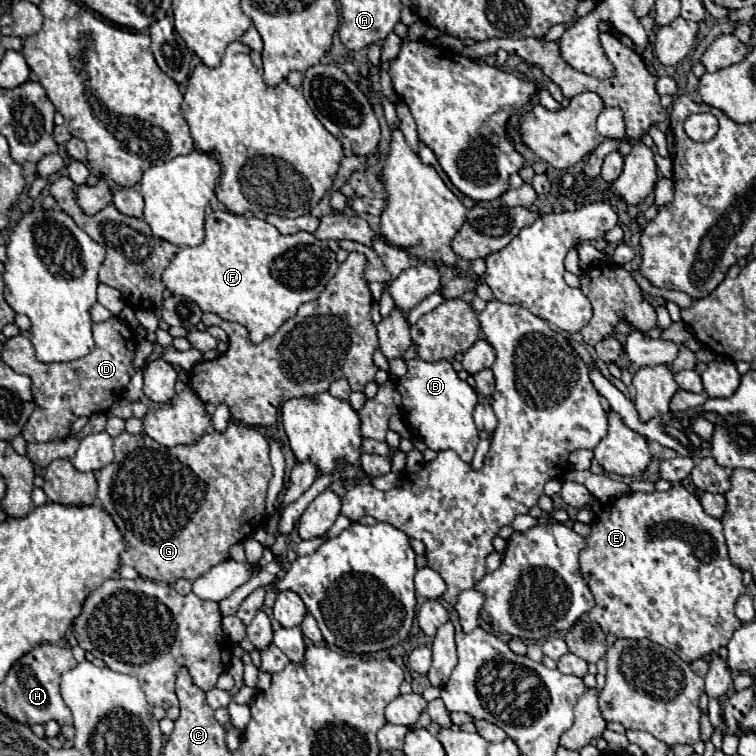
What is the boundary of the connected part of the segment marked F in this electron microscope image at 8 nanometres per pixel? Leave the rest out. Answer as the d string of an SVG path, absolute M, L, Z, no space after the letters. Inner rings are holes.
M229 211L209 213L209 225L205 231L207 235L201 245L179 249L179 253L163 271L163 283L171 295L181 295L195 301L201 311L209 311L225 321L245 325L251 333L253 343L261 343L265 337L273 335L283 321L291 319L297 313L301 303L313 301L337 271L335 253L327 247L325 241L319 241L307 231L281 235L271 223L263 219L233 215Z

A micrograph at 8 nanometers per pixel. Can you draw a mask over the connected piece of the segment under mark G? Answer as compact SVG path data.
M233 419L229 421L229 425L227 425L227 429L223 433L211 429L211 431L205 431L197 441L193 441L189 445L177 445L177 447L159 445L147 433L131 435L131 433L123 431L119 437L115 437L115 459L109 465L101 467L95 473L95 477L97 477L97 483L99 483L99 493L97 493L99 503L105 507L105 511L109 511L109 515L113 515L117 527L121 527L121 531L125 535L125 541L129 545L129 549L121 555L123 565L131 565L145 579L163 581L167 585L175 585L179 579L187 579L187 581L193 583L195 579L203 577L215 565L219 565L219 563L223 563L223 561L229 559L229 549L235 543L247 541L257 529L265 527L265 523L269 519L267 509L265 509L265 501L267 501L267 487L269 487L271 477L273 477L273 467L271 467L271 461L269 461L269 443L267 443L267 437L257 427L249 427L249 425L237 423Z

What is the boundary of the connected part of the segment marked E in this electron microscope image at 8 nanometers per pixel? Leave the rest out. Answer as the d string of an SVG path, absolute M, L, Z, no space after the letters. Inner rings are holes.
M675 483L665 493L629 493L605 505L603 513L591 525L591 535L585 539L579 563L595 595L595 607L589 611L589 619L597 623L605 635L611 633L617 639L647 637L671 649L685 663L693 663L705 655L717 655L733 631L741 627L733 607L737 597L745 593L745 585L741 583L741 569L735 567L727 555L723 525L705 513L699 499L681 483Z

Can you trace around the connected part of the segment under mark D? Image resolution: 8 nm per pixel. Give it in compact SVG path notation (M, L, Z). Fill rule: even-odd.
M111 317L103 323L95 323L95 349L87 357L69 363L55 363L55 365L41 363L35 357L35 349L27 337L17 335L7 339L1 351L3 363L9 365L15 373L29 375L33 381L31 393L33 393L35 409L23 427L25 441L47 443L55 439L65 439L69 435L71 423L77 417L83 415L89 417L97 411L101 413L109 411L111 403L127 387L135 371L133 357L135 357L133 331L127 325L123 325L119 317Z

